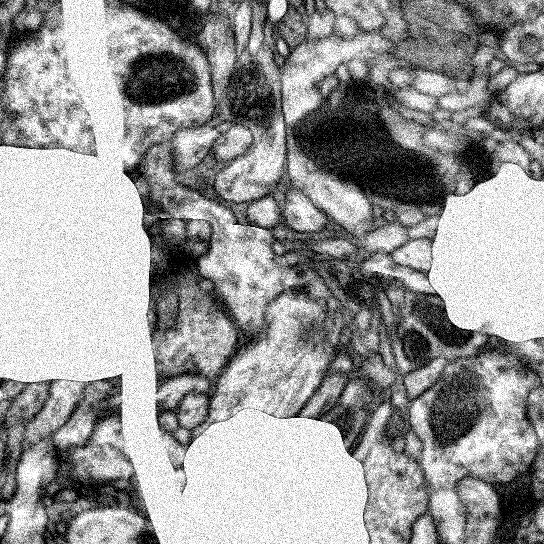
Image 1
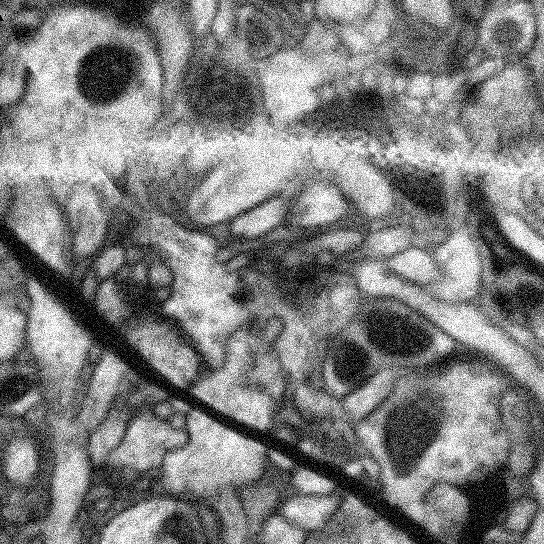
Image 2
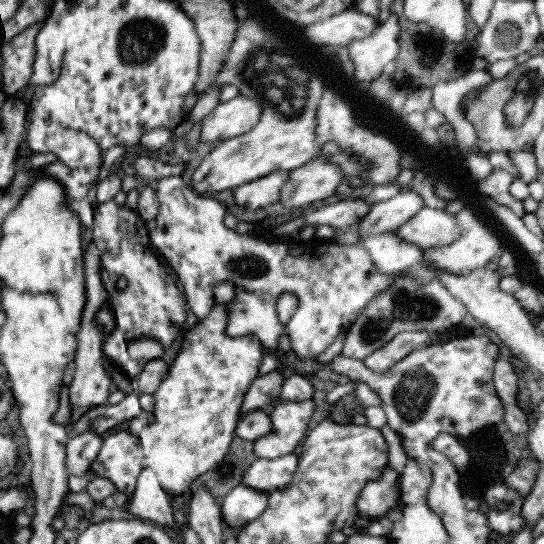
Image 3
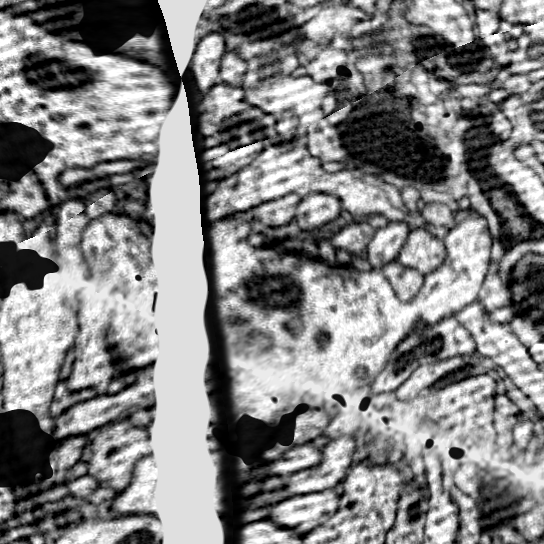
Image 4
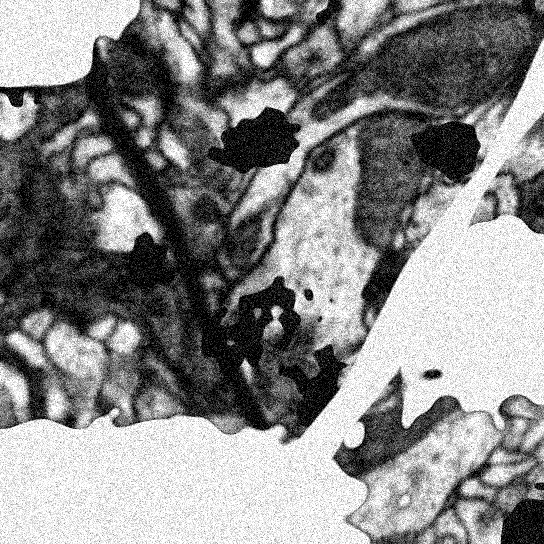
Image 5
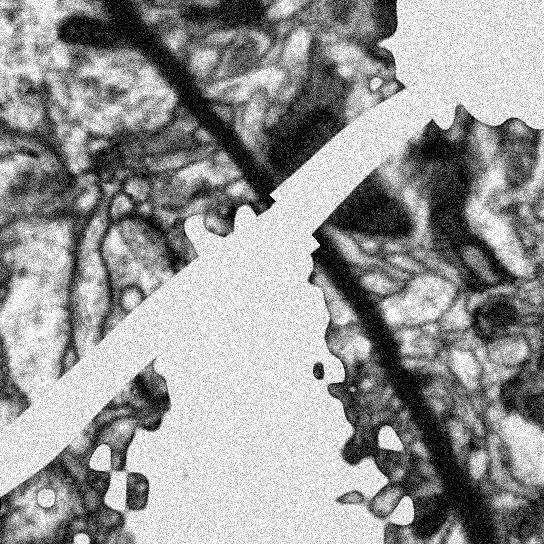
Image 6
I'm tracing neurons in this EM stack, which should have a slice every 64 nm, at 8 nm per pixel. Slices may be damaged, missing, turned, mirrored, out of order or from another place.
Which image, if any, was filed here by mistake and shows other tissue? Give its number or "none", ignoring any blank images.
5

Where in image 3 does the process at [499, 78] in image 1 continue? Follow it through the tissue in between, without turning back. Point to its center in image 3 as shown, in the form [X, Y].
[498, 69]

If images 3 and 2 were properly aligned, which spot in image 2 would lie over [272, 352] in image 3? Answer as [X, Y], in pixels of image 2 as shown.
[278, 410]

